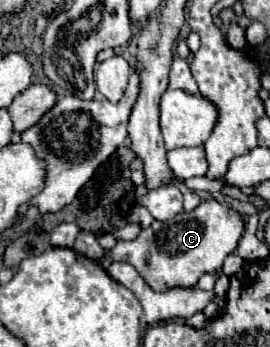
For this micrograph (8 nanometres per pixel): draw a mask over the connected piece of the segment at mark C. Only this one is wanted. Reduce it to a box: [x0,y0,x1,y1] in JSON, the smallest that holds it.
[102,198,244,292]

